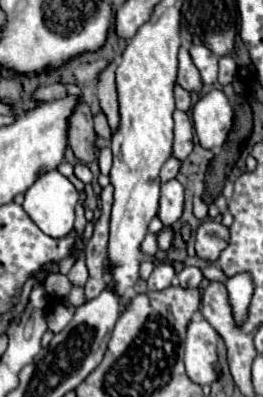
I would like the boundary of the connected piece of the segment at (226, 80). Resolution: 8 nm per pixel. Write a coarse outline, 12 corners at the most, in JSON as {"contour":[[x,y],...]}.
{"contour":[[231,56],[219,58],[219,84],[231,84],[237,70]]}

